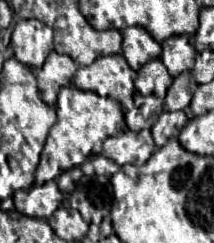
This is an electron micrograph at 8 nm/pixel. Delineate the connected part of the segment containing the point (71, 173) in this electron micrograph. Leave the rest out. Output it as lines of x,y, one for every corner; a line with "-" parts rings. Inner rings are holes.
78,167
71,168
71,170
66,170
65,174
61,174
61,176
57,178
57,184
59,184
59,190
61,190
61,192
73,192
76,183
82,176
83,172

